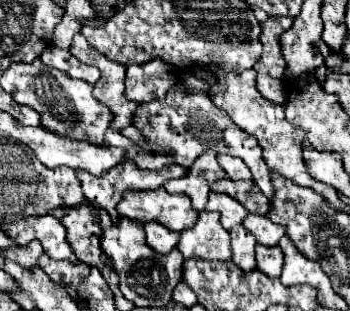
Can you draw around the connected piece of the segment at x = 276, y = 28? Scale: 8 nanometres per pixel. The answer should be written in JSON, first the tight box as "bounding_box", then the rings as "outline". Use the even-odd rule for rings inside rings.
{"bounding_box":[253,17,293,103],"outline":[[[275,17],[267,19],[261,27],[261,43],[263,43],[263,55],[253,67],[257,71],[257,89],[261,95],[267,97],[267,101],[273,103],[285,103],[287,91],[283,87],[283,73],[285,73],[285,59],[281,53],[279,37],[283,31],[287,31],[293,25],[293,19],[289,17]]]}

